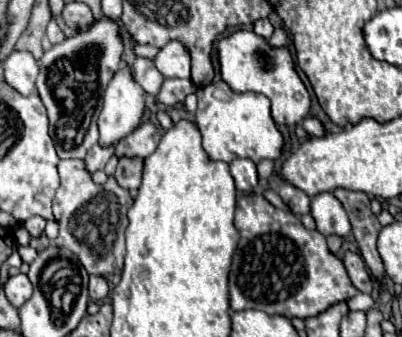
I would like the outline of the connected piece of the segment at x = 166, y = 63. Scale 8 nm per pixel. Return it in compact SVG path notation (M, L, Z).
M172 40L160 48L154 64L166 78L190 78L190 54L178 40Z

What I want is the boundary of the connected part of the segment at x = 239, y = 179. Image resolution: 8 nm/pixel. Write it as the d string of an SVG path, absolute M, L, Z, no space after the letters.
M236 158L230 162L230 174L236 182L236 190L240 192L250 192L258 184L258 174L256 174L256 164L248 158Z

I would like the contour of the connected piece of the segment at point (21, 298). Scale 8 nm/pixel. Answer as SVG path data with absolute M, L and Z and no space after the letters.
M16 274L16 276L12 276L12 278L6 282L4 290L6 290L8 300L10 300L12 306L16 306L16 308L20 308L20 306L32 296L32 284L28 282L28 276L26 276L26 274Z

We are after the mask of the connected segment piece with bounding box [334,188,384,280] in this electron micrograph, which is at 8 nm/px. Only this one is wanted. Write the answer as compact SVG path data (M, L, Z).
M344 188L334 190L334 196L342 202L342 206L348 212L348 218L352 222L352 232L356 236L358 248L362 252L362 258L364 258L368 270L378 280L382 280L384 264L382 264L382 260L378 256L378 250L376 250L376 240L378 240L378 234L380 234L382 226L370 210L368 196L364 192L350 192L350 190L344 190Z

